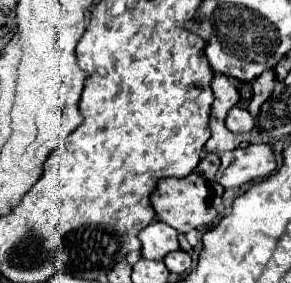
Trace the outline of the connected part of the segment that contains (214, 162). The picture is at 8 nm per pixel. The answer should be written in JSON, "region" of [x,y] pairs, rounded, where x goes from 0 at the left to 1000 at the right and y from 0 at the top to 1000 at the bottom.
{"region":[[[708,541],[687,569],[687,583],[625,633],[550,633],[536,675],[522,682],[522,731],[550,781],[598,802],[612,823],[646,823],[653,809],[674,809],[687,795],[722,802],[749,760],[749,739],[735,731],[735,710],[763,696],[763,661],[742,654],[735,618],[756,590],[756,555],[742,541]]]}

